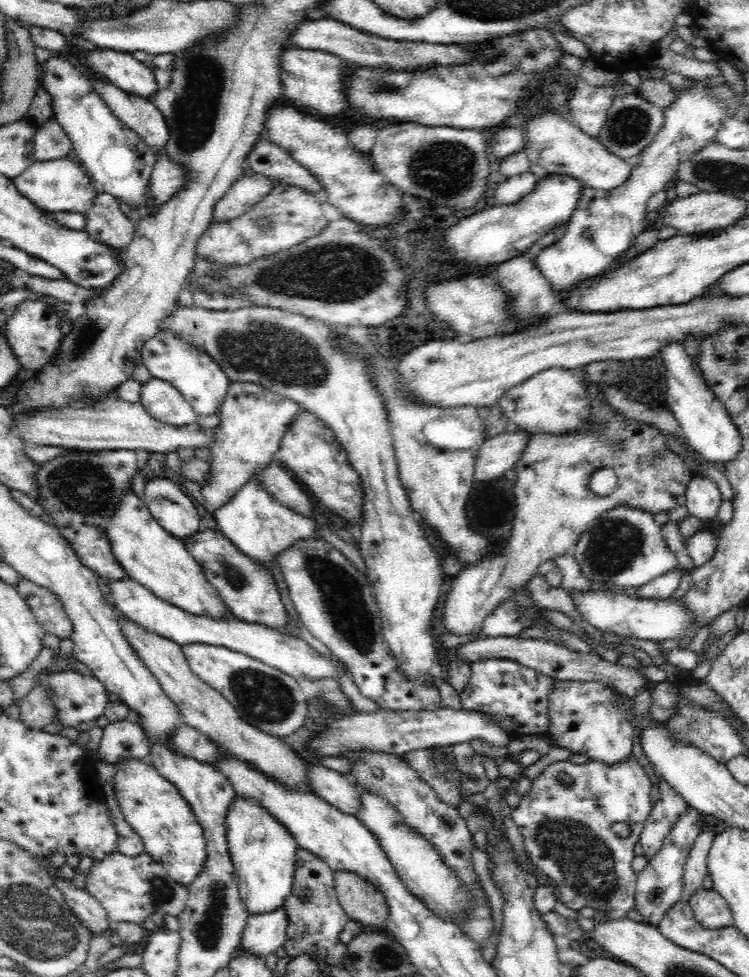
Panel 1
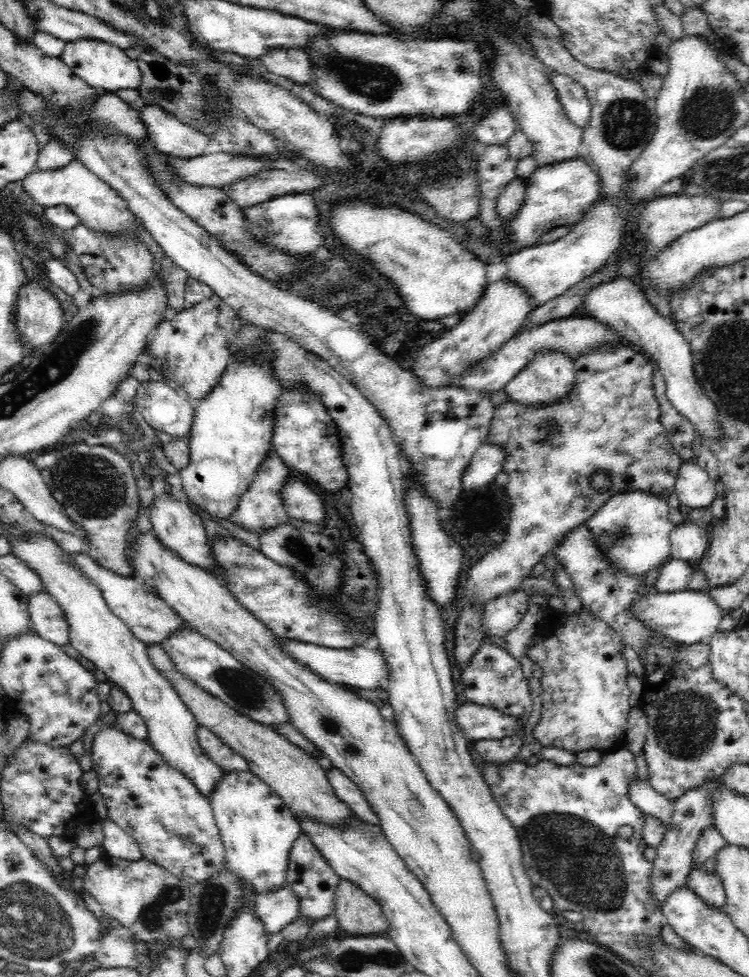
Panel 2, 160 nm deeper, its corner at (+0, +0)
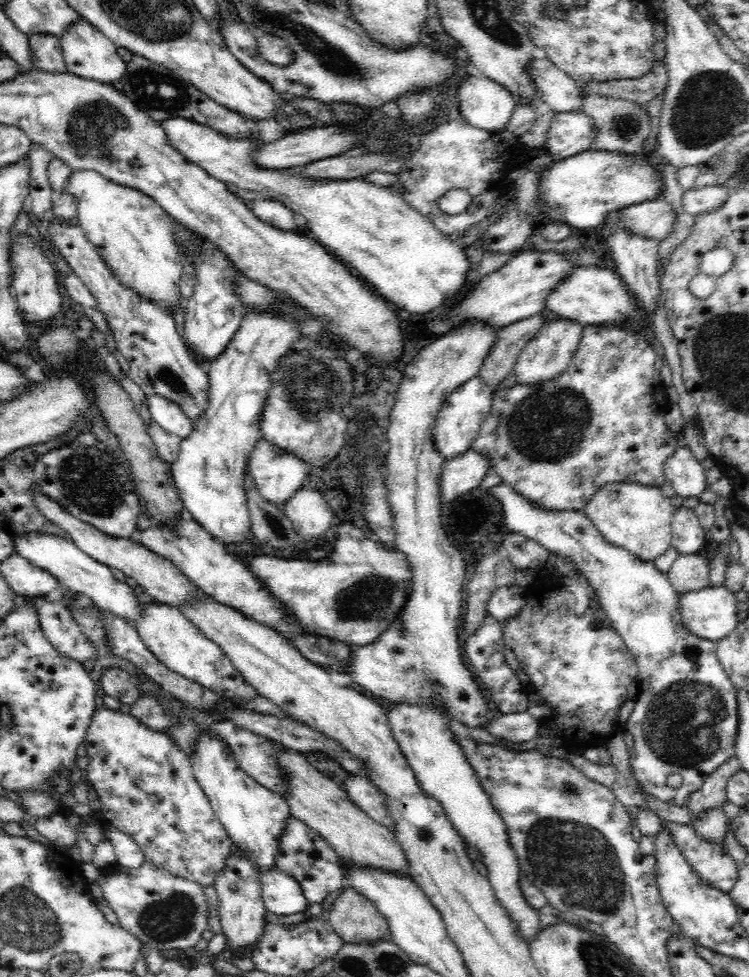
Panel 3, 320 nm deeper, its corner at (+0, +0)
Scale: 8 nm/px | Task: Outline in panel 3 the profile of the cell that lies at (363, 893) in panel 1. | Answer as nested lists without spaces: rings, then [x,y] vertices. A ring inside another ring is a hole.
[[[352,887],[340,894],[325,917],[336,934],[348,944],[371,945],[390,937],[385,916]]]

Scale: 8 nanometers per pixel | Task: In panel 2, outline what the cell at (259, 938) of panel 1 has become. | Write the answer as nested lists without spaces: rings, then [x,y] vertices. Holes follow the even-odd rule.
[[[282,884],[276,890],[260,892],[252,900],[255,915],[268,933],[279,931],[300,915],[300,898],[287,884]]]

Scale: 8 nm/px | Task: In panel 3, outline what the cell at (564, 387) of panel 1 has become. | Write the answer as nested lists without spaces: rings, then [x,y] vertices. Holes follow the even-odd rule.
[[[551,316],[544,326],[538,330],[530,342],[520,351],[518,362],[513,369],[514,374],[520,384],[532,384],[540,380],[552,380],[556,378],[562,370],[572,360],[572,355],[576,352],[576,346],[580,342],[583,325],[568,318]]]

